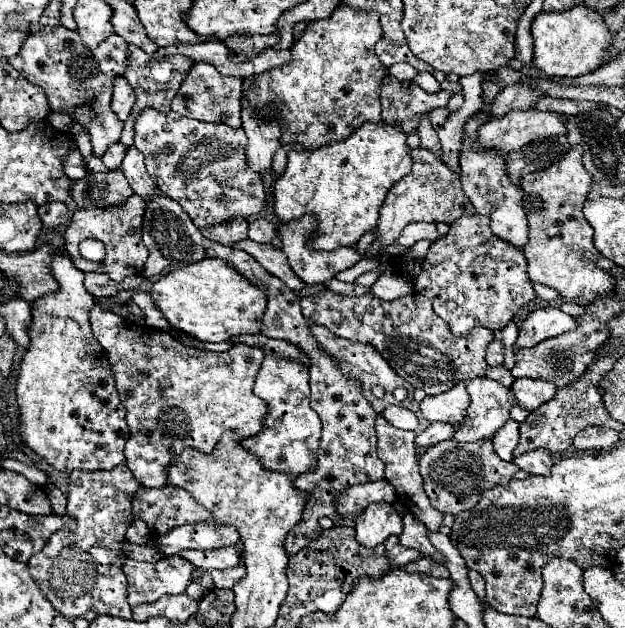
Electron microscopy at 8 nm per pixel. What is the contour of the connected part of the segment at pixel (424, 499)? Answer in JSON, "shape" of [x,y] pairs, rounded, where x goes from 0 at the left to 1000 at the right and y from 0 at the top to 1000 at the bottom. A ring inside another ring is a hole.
{"shape":[[[611,662],[602,669],[602,694],[605,694],[605,729],[614,736],[614,742],[618,742],[618,764],[630,774],[630,780],[634,780],[634,787],[637,787],[637,796],[662,818],[662,822],[669,822],[682,838],[685,838],[685,844],[688,847],[701,847],[704,844],[704,838],[707,838],[707,815],[701,815],[691,803],[688,803],[688,796],[685,796],[685,790],[682,790],[682,783],[678,783],[678,777],[675,777],[675,758],[672,758],[672,748],[669,748],[669,720],[666,720],[666,710],[662,710],[662,697],[672,691],[672,688],[678,688],[682,682],[685,682],[685,669],[672,669],[672,678],[669,678],[669,685],[662,685],[662,688],[646,688],[646,685],[640,685],[640,682],[634,682],[634,678],[627,678],[621,669],[614,669]]]}

